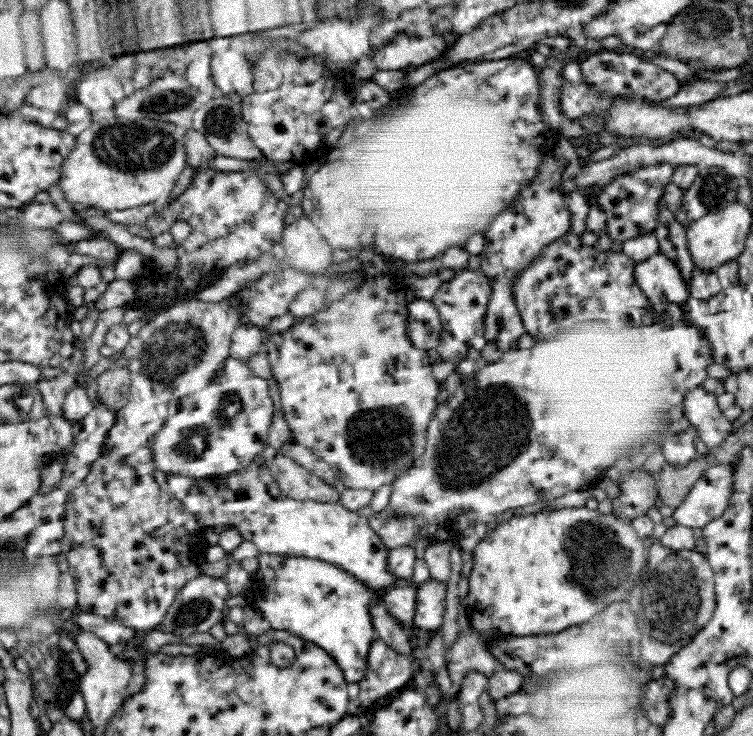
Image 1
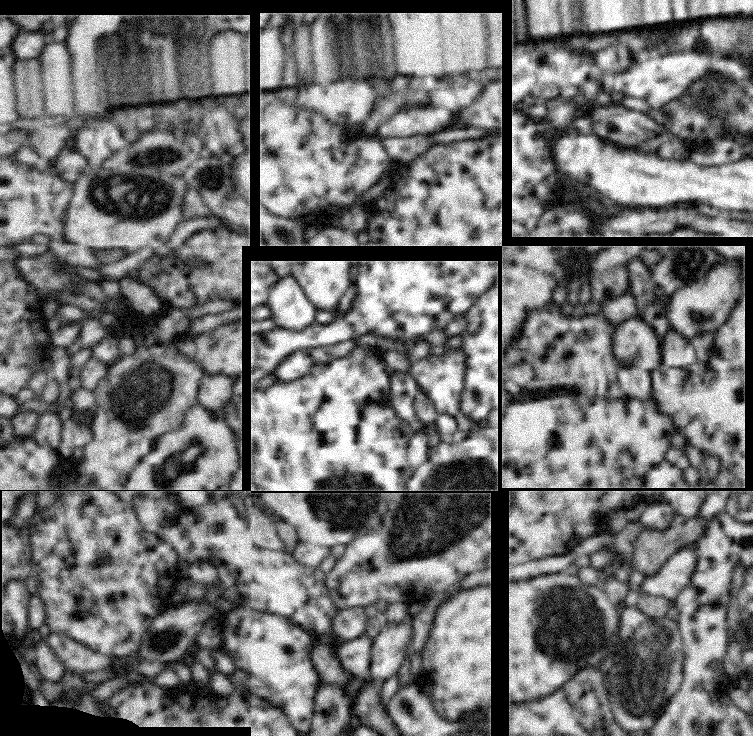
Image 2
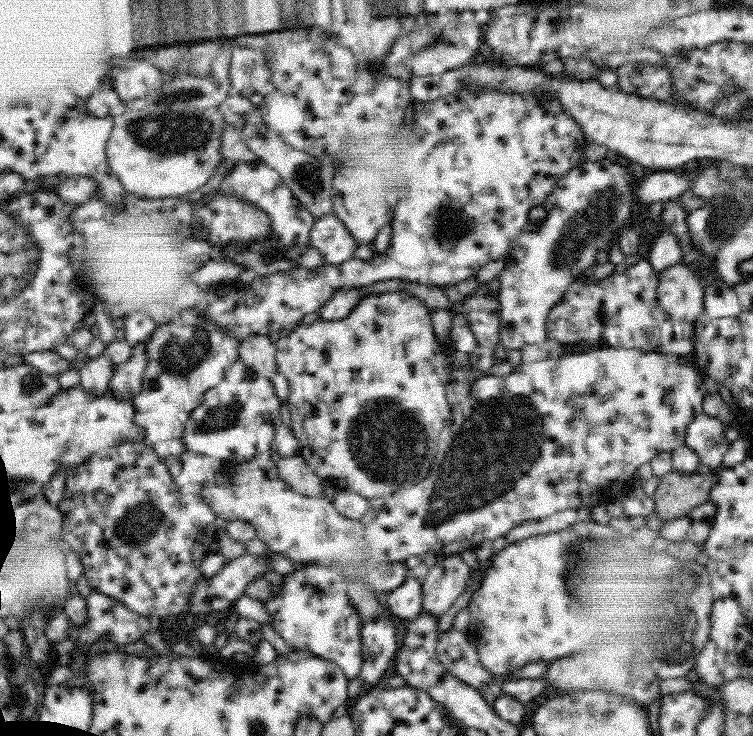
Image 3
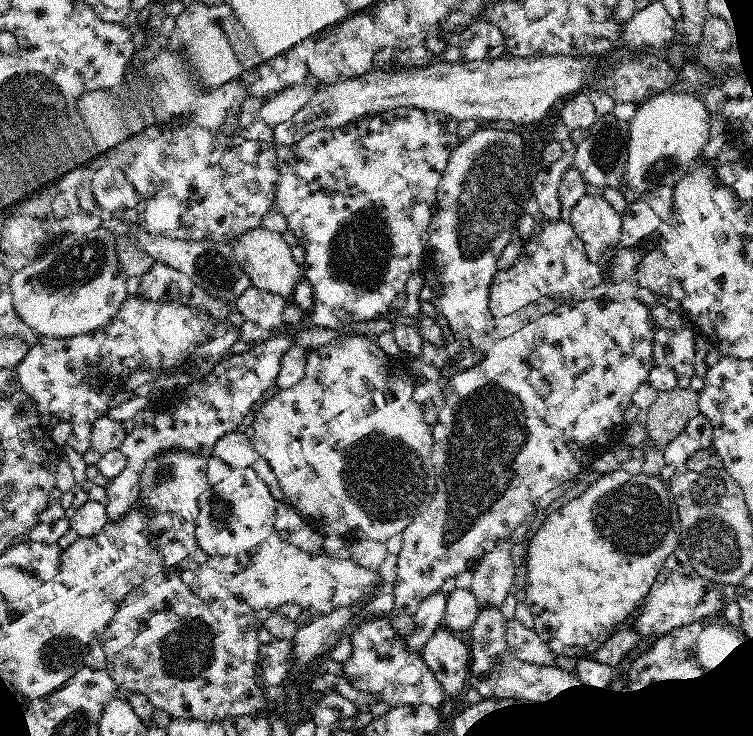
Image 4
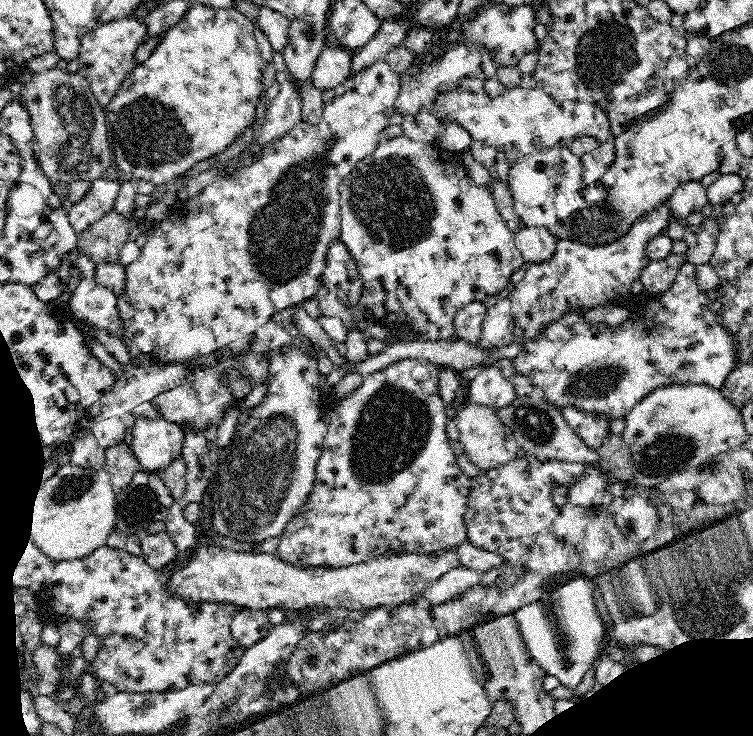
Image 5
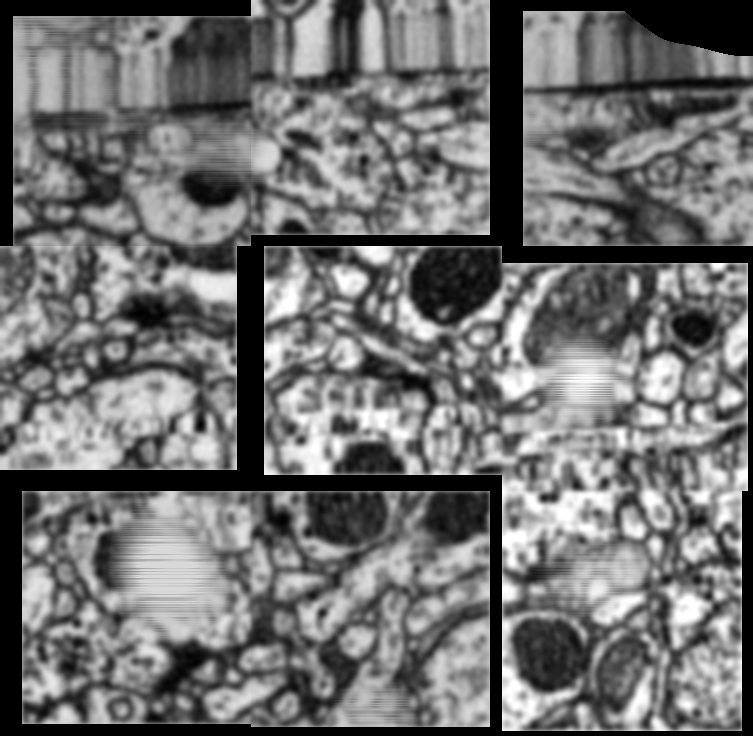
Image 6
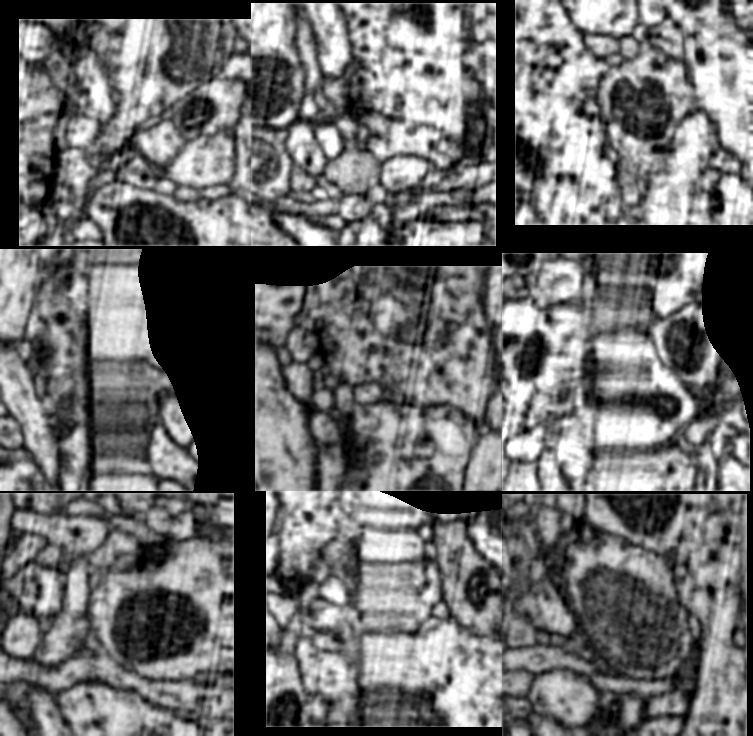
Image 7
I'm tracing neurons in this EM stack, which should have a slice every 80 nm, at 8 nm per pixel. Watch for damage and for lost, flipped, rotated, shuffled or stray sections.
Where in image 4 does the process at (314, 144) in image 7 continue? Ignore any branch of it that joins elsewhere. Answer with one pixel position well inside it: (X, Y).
(697, 436)

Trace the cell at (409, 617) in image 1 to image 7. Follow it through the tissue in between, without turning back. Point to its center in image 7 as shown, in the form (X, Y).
(23, 634)

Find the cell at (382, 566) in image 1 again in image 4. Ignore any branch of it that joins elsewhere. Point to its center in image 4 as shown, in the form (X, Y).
(276, 573)

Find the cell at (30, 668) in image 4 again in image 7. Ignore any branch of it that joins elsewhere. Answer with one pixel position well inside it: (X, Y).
(750, 98)

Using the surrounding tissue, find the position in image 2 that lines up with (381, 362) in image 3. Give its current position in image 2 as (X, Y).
(343, 426)

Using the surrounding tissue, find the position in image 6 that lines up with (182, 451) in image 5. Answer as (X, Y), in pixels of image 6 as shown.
(638, 366)

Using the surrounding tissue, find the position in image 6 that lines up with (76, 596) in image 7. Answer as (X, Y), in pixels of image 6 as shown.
(319, 583)

